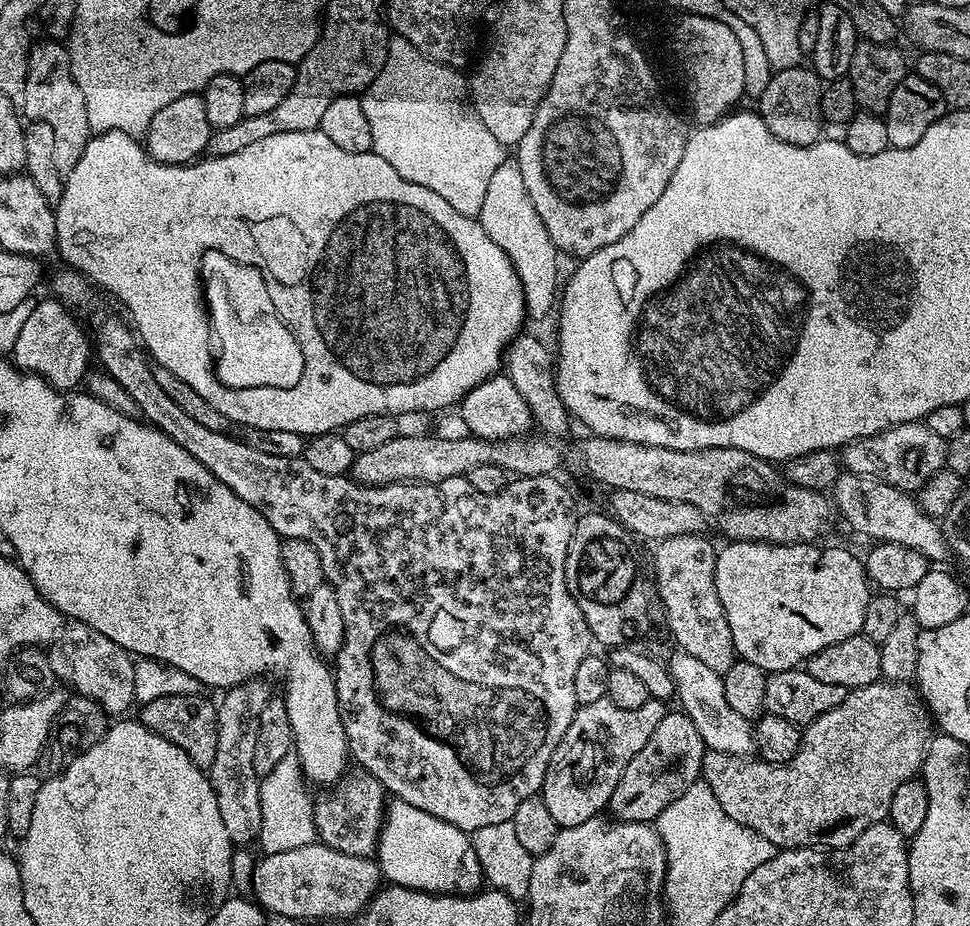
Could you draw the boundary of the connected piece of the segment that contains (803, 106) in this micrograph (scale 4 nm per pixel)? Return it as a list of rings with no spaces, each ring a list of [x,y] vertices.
[[[811,66],[781,68],[773,71],[770,83],[758,98],[760,104],[758,111],[762,122],[766,122],[766,130],[770,130],[770,134],[774,134],[782,142],[790,142],[794,146],[815,144],[822,136],[821,91],[821,78],[816,69]]]

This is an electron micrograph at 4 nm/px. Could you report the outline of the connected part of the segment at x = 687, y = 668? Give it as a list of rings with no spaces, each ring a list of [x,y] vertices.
[[[675,650],[666,656],[670,674],[676,683],[676,696],[679,707],[694,722],[694,727],[702,738],[705,749],[722,750],[722,754],[751,757],[756,752],[756,733],[753,721],[742,718],[730,707],[724,697],[724,677],[721,673],[710,670],[706,662],[694,658],[694,654]]]

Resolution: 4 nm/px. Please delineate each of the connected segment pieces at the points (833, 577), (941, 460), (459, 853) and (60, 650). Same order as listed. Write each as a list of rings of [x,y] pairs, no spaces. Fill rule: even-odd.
[[[733,540],[725,543],[725,548],[722,547],[716,553],[716,565],[714,566],[714,586],[718,590],[718,602],[722,602],[722,610],[726,610],[726,622],[730,622],[730,634],[734,638],[734,646],[739,659],[746,662],[754,662],[754,666],[758,666],[766,674],[781,672],[782,670],[790,670],[791,668],[799,668],[814,654],[818,654],[818,650],[826,650],[826,646],[834,646],[834,642],[846,642],[846,638],[851,636],[861,635],[864,631],[864,619],[866,618],[866,606],[868,605],[868,597],[870,595],[870,581],[868,573],[864,571],[863,559],[858,555],[855,556],[852,552],[847,552],[844,548],[819,548],[819,543],[811,544],[764,544],[760,540]]]
[[[924,422],[883,428],[878,434],[845,444],[842,449],[842,464],[847,471],[866,474],[866,478],[878,478],[905,490],[921,489],[928,480],[943,471],[947,463],[947,443]]]
[[[397,799],[387,805],[374,856],[380,865],[381,877],[389,885],[401,888],[466,896],[481,891],[486,880],[469,833]]]
[[[69,621],[60,629],[56,639],[47,649],[48,661],[53,677],[77,695],[89,696],[98,701],[105,713],[121,715],[135,701],[134,658],[122,646],[99,633],[92,626]]]

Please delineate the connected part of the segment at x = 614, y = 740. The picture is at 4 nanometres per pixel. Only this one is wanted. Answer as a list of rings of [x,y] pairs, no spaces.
[[[607,698],[577,707],[544,775],[542,795],[546,810],[550,810],[557,826],[582,826],[582,822],[597,819],[607,809],[614,786],[618,786],[622,778],[622,770],[630,766],[630,758],[634,758],[634,754],[646,746],[650,734],[658,730],[665,711],[665,701],[651,698],[642,702],[638,710],[622,710],[622,706],[614,706]]]

